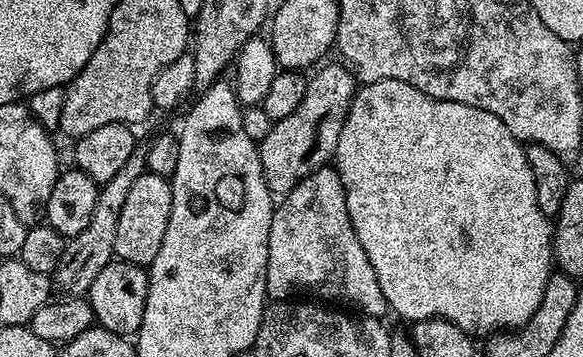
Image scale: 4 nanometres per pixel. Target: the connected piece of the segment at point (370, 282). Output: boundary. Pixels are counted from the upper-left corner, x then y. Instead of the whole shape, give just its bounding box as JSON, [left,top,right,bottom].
[265,164,389,320]

